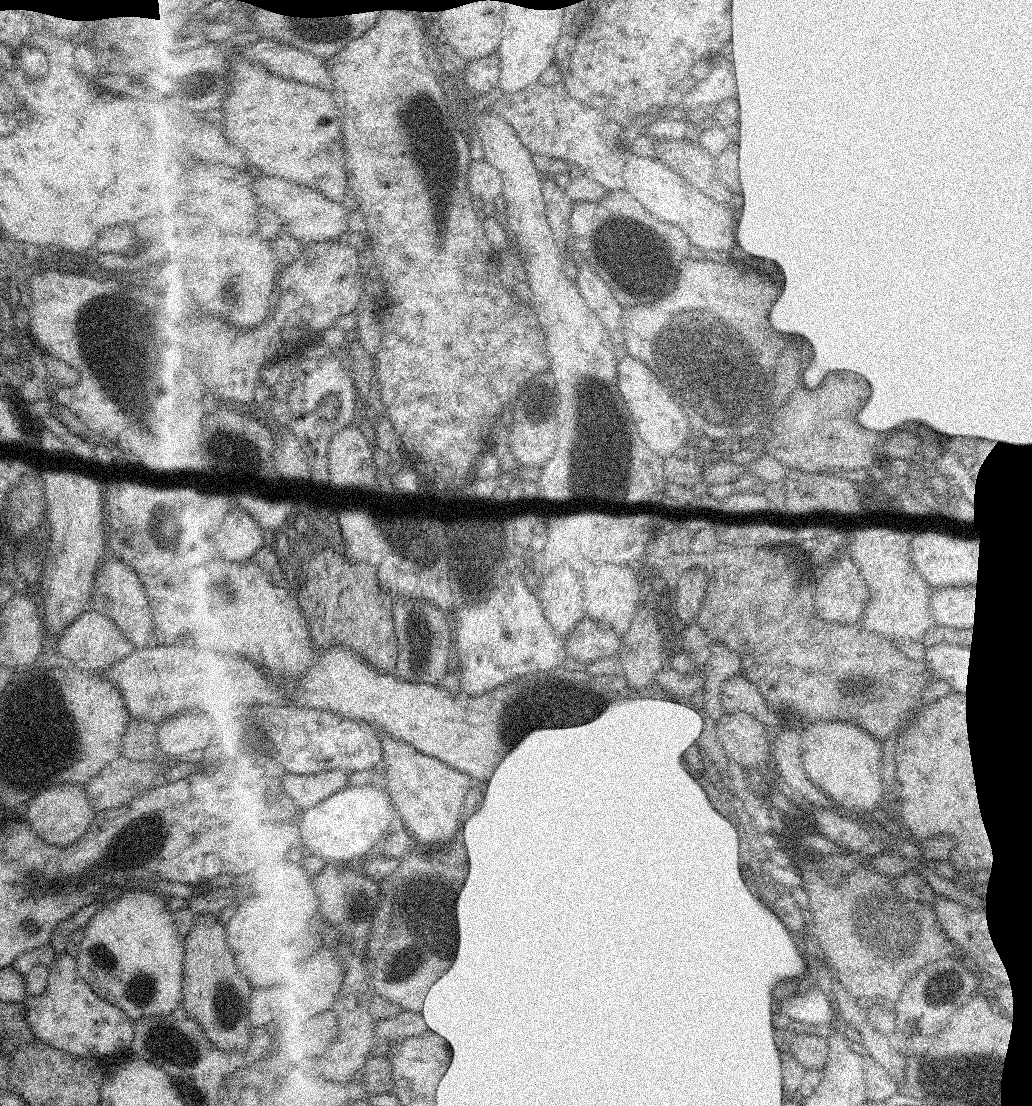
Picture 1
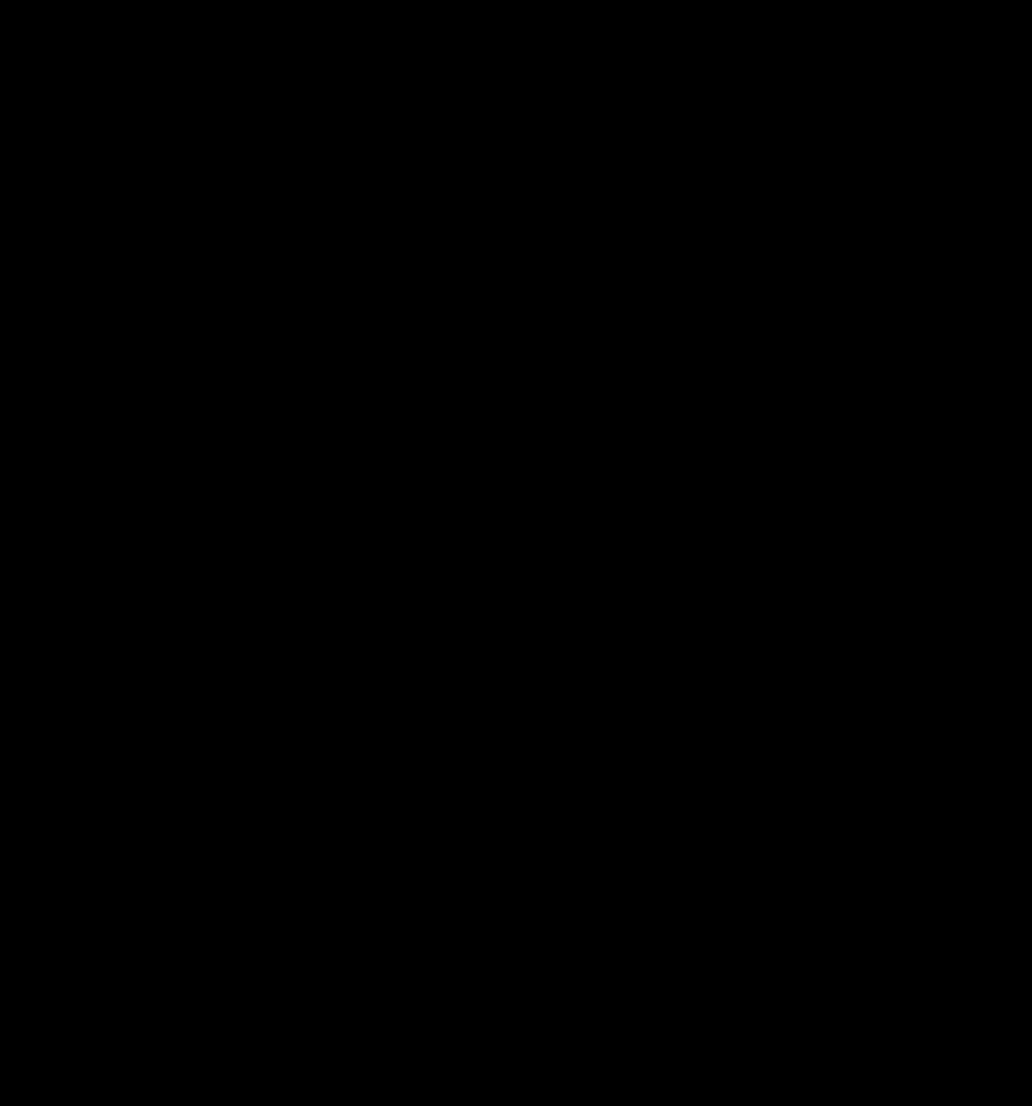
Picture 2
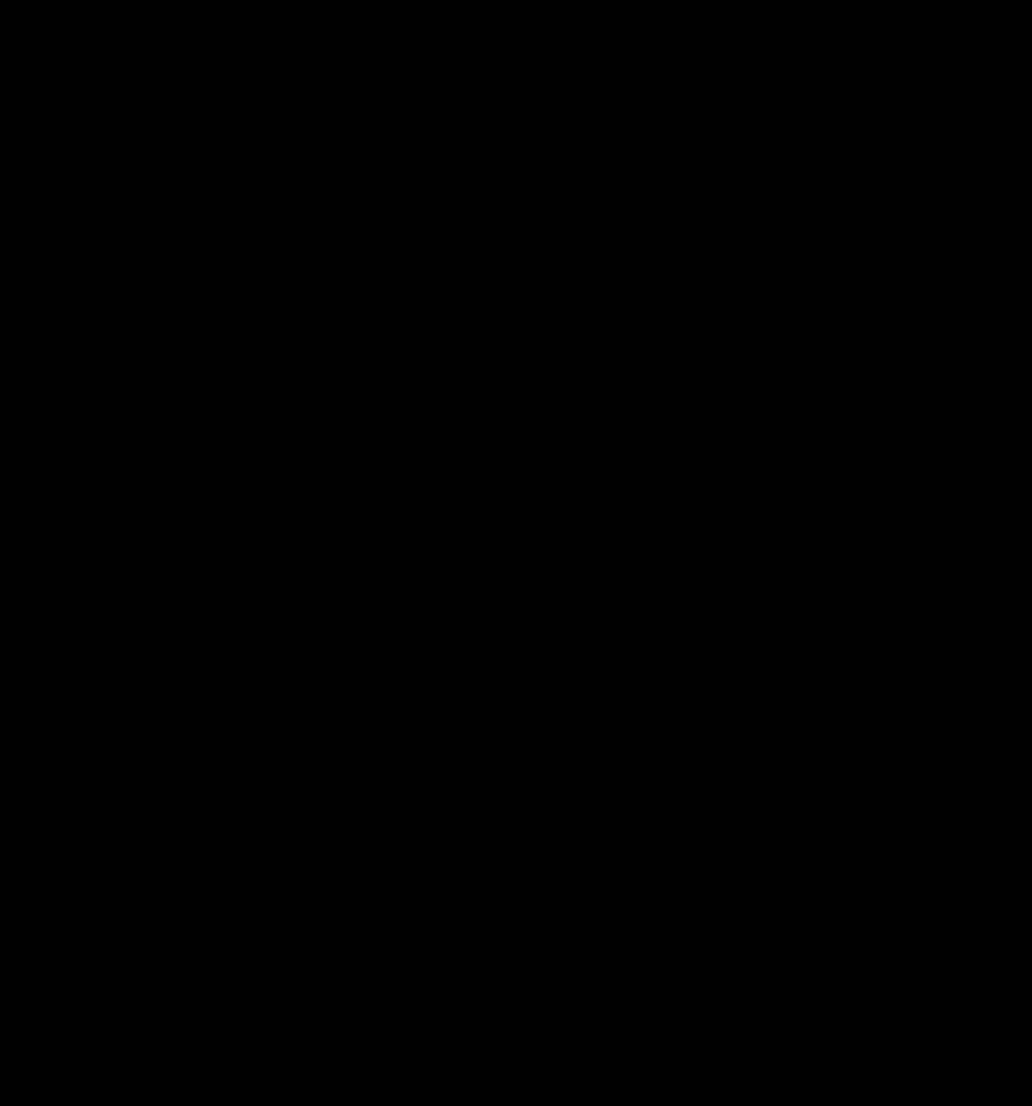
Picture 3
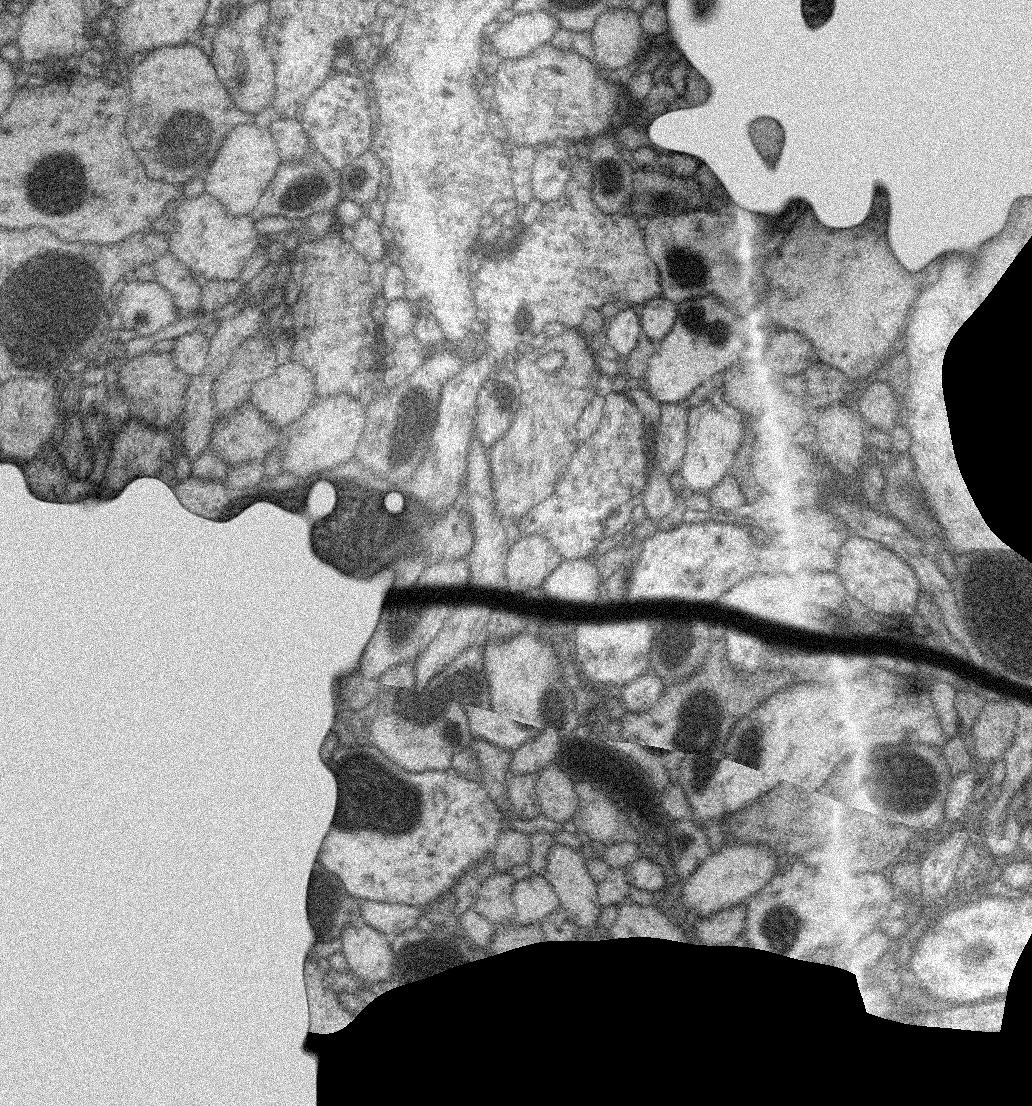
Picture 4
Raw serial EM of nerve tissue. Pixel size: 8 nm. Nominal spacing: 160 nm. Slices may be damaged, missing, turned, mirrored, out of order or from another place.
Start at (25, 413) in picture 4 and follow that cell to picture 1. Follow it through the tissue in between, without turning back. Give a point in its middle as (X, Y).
(841, 596)

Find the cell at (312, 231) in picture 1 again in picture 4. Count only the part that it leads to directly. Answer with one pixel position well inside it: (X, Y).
(514, 39)

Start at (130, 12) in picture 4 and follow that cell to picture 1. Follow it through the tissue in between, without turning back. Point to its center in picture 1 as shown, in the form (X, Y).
(663, 192)

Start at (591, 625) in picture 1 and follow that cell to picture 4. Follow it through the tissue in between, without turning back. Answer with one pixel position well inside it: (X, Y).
(239, 436)

